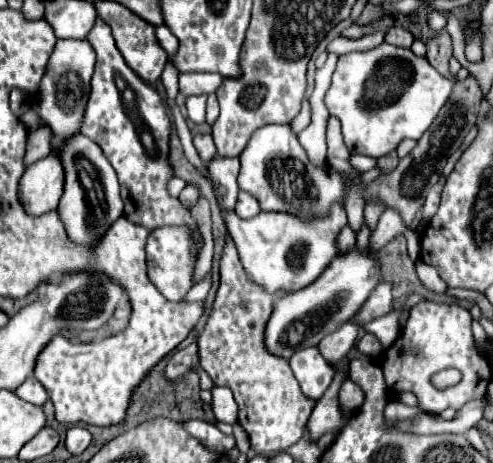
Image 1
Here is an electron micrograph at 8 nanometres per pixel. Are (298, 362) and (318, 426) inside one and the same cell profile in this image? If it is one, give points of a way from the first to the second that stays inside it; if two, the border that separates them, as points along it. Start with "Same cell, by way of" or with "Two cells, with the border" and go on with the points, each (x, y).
Two cells, with the border (316, 400), (321, 398), (321, 396), (323, 396), (323, 394), (325, 393), (325, 390), (327, 390), (327, 388), (331, 385), (335, 369)

